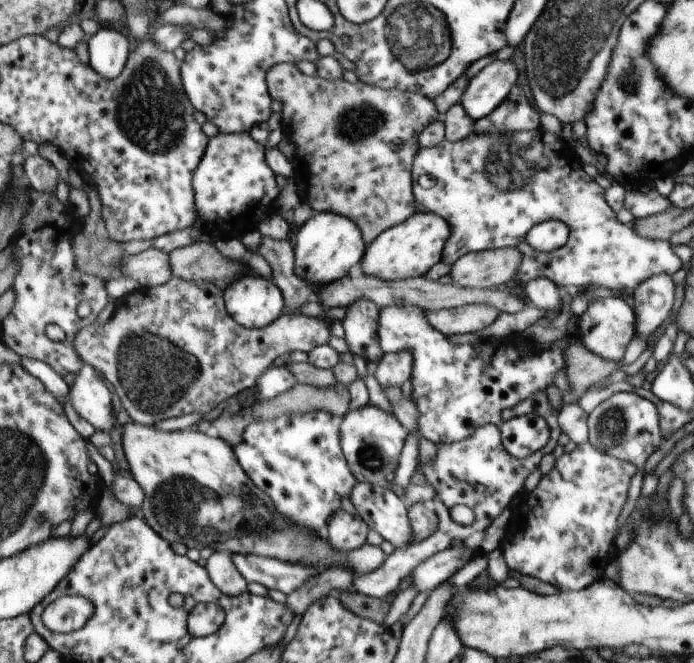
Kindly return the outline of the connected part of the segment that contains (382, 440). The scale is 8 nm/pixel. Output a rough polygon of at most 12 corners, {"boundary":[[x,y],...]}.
{"boundary":[[370,406],[340,422],[357,482],[389,488],[407,432]]}

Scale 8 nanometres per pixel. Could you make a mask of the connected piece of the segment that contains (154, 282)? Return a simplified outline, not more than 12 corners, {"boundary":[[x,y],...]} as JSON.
{"boundary":[[153,246],[126,255],[121,271],[142,288],[174,278],[170,254]]}

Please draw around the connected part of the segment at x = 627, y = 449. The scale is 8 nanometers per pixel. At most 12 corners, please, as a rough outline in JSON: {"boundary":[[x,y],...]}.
{"boundary":[[616,392],[587,416],[588,442],[642,468],[664,440],[655,406]]}

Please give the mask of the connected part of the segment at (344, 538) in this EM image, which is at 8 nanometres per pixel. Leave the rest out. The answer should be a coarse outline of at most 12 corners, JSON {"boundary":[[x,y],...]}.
{"boundary":[[339,510],[329,520],[329,544],[353,552],[365,543],[367,524]]}

